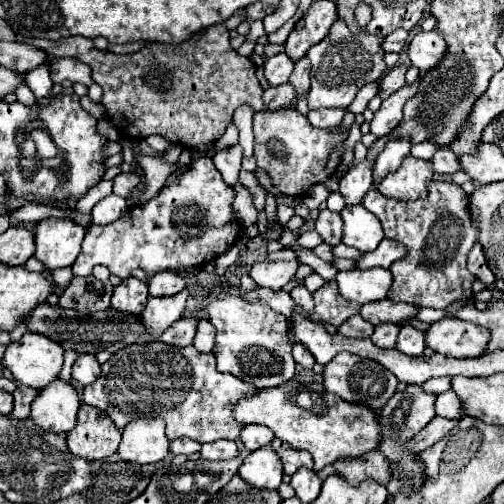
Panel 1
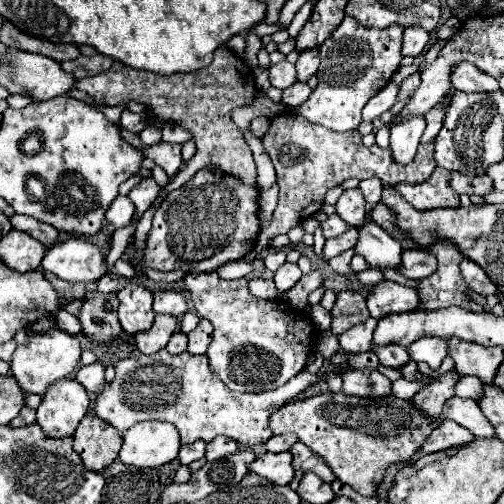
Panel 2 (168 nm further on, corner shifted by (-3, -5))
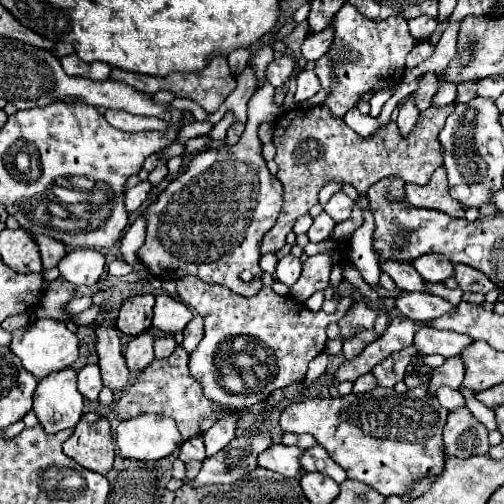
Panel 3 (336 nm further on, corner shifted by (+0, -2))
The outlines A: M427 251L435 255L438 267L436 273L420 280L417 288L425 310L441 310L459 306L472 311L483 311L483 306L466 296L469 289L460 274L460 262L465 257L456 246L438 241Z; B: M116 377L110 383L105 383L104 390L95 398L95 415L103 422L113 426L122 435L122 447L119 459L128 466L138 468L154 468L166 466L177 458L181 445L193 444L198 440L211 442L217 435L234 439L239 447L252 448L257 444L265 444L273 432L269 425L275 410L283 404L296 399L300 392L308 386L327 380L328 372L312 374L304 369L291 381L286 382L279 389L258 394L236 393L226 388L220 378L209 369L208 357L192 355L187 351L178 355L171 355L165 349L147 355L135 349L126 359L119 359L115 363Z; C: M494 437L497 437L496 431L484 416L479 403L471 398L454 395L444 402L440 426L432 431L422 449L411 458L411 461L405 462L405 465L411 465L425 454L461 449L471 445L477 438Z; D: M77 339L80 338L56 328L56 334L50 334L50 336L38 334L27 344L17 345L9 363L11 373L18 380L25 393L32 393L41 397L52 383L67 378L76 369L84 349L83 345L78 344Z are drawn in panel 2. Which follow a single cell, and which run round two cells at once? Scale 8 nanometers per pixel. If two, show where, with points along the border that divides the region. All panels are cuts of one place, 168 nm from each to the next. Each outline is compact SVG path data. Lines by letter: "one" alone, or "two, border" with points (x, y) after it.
A: one
B: two, border (121, 433), (139, 421), (167, 421), (177, 430), (181, 444)
C: two, border (441, 419), (451, 419), (466, 428), (475, 438)
D: one

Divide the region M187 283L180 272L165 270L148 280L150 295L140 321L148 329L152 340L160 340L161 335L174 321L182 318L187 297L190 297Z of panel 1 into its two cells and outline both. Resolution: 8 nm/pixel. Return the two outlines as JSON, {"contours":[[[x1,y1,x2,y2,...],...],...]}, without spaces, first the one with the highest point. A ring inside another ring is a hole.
{"contours":[[[165,270,156,273,148,280,148,293,150,297,169,297,180,293,187,283,180,272]],[[186,288,169,297,149,297,145,310,140,314,140,321,148,329,152,340,160,340,165,329,182,318,187,297,190,293]]]}

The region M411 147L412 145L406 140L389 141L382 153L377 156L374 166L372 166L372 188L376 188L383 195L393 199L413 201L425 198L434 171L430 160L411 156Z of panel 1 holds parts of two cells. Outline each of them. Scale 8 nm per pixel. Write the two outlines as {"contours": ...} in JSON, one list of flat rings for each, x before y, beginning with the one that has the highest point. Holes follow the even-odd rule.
{"contours":[[[392,140,386,145,372,166,373,184,372,188,383,181,385,176,392,171,396,171,402,163,402,159,410,154,412,145,406,140]],[[409,154,402,159,396,171,385,176,376,189,393,199,413,201,425,198,433,173,430,160,415,158]]]}

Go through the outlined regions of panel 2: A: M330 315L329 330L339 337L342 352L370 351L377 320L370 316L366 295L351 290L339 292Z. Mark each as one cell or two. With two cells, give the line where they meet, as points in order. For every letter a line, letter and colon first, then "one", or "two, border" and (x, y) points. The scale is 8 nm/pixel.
A: two, border (371, 317), (353, 325), (338, 336)

